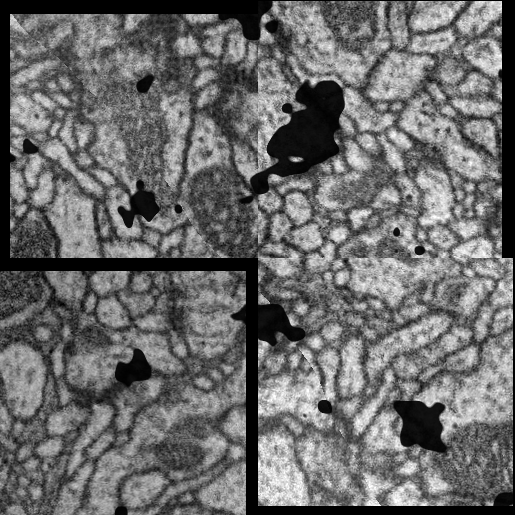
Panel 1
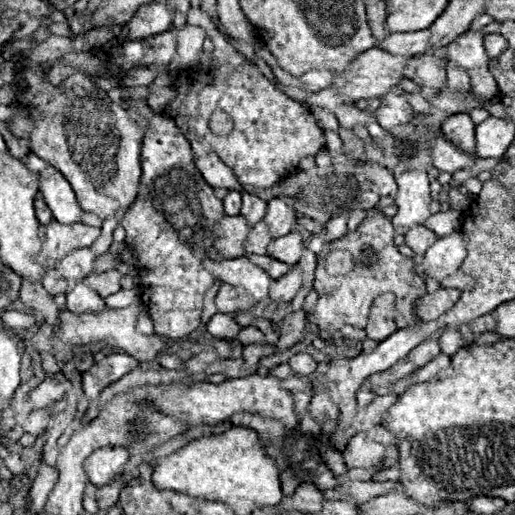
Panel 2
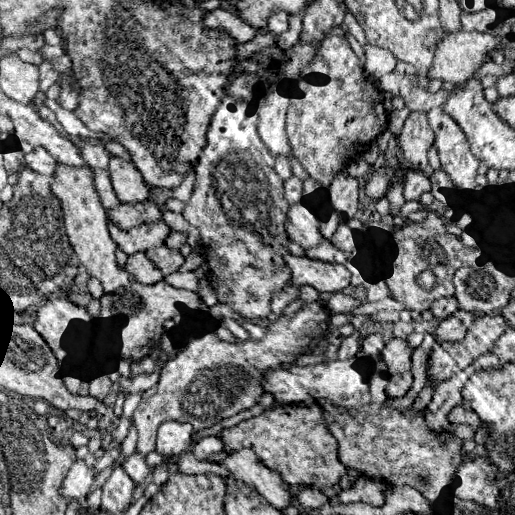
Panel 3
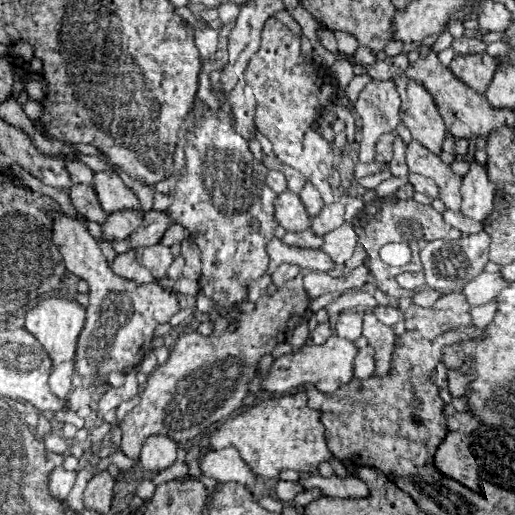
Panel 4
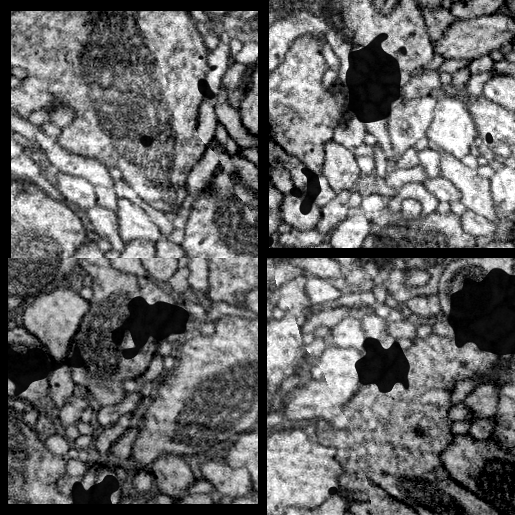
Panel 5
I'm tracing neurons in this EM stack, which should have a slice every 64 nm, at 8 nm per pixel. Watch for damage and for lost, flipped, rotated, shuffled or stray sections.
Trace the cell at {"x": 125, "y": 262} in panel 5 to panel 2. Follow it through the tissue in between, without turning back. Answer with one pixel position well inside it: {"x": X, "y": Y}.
{"x": 82, "y": 300}

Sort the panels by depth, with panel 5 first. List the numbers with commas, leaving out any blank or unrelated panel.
5, 4, 3, 1, 2

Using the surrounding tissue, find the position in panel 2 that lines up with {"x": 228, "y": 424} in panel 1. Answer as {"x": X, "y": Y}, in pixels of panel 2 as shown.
{"x": 189, "y": 402}

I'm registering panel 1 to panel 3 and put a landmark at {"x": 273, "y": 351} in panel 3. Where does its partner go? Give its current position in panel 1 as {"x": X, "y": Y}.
{"x": 240, "y": 389}

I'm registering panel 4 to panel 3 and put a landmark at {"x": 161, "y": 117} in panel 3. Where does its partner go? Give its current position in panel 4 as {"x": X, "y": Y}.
{"x": 138, "y": 120}

